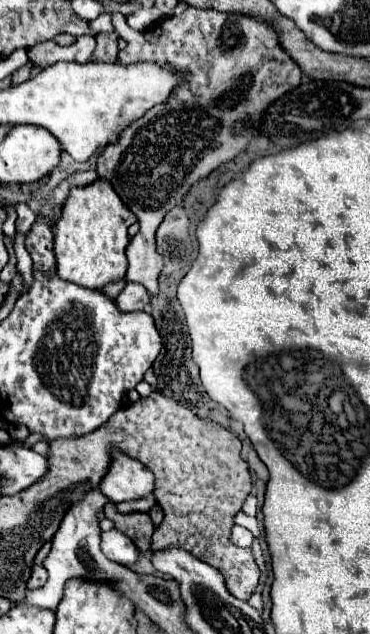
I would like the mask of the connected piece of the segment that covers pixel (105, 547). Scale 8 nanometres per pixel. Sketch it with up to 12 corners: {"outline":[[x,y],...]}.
{"outline":[[119,530],[101,532],[101,550],[123,566],[137,562],[135,544]]}

